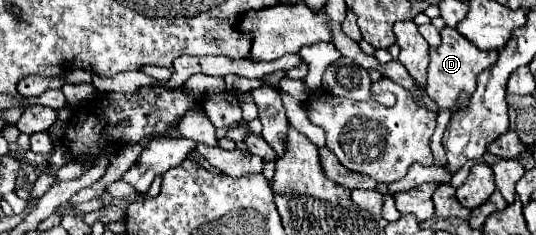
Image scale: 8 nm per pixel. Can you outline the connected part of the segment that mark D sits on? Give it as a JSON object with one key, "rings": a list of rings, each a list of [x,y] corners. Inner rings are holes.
{"rings":[[[455,28],[443,30],[443,42],[437,48],[429,50],[429,68],[427,68],[427,82],[425,92],[439,104],[439,108],[455,108],[459,92],[465,90],[467,94],[473,94],[477,76],[495,64],[498,59],[497,50],[479,50],[467,38],[463,38]]]}

